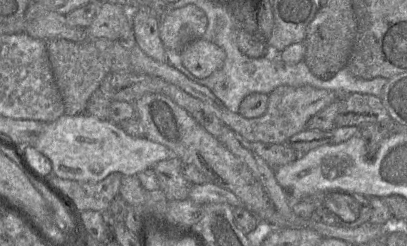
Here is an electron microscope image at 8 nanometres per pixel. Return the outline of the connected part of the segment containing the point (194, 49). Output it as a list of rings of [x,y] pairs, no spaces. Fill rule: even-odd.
[[[201,38],[187,44],[180,57],[190,73],[203,79],[222,68],[226,54],[218,45]]]

